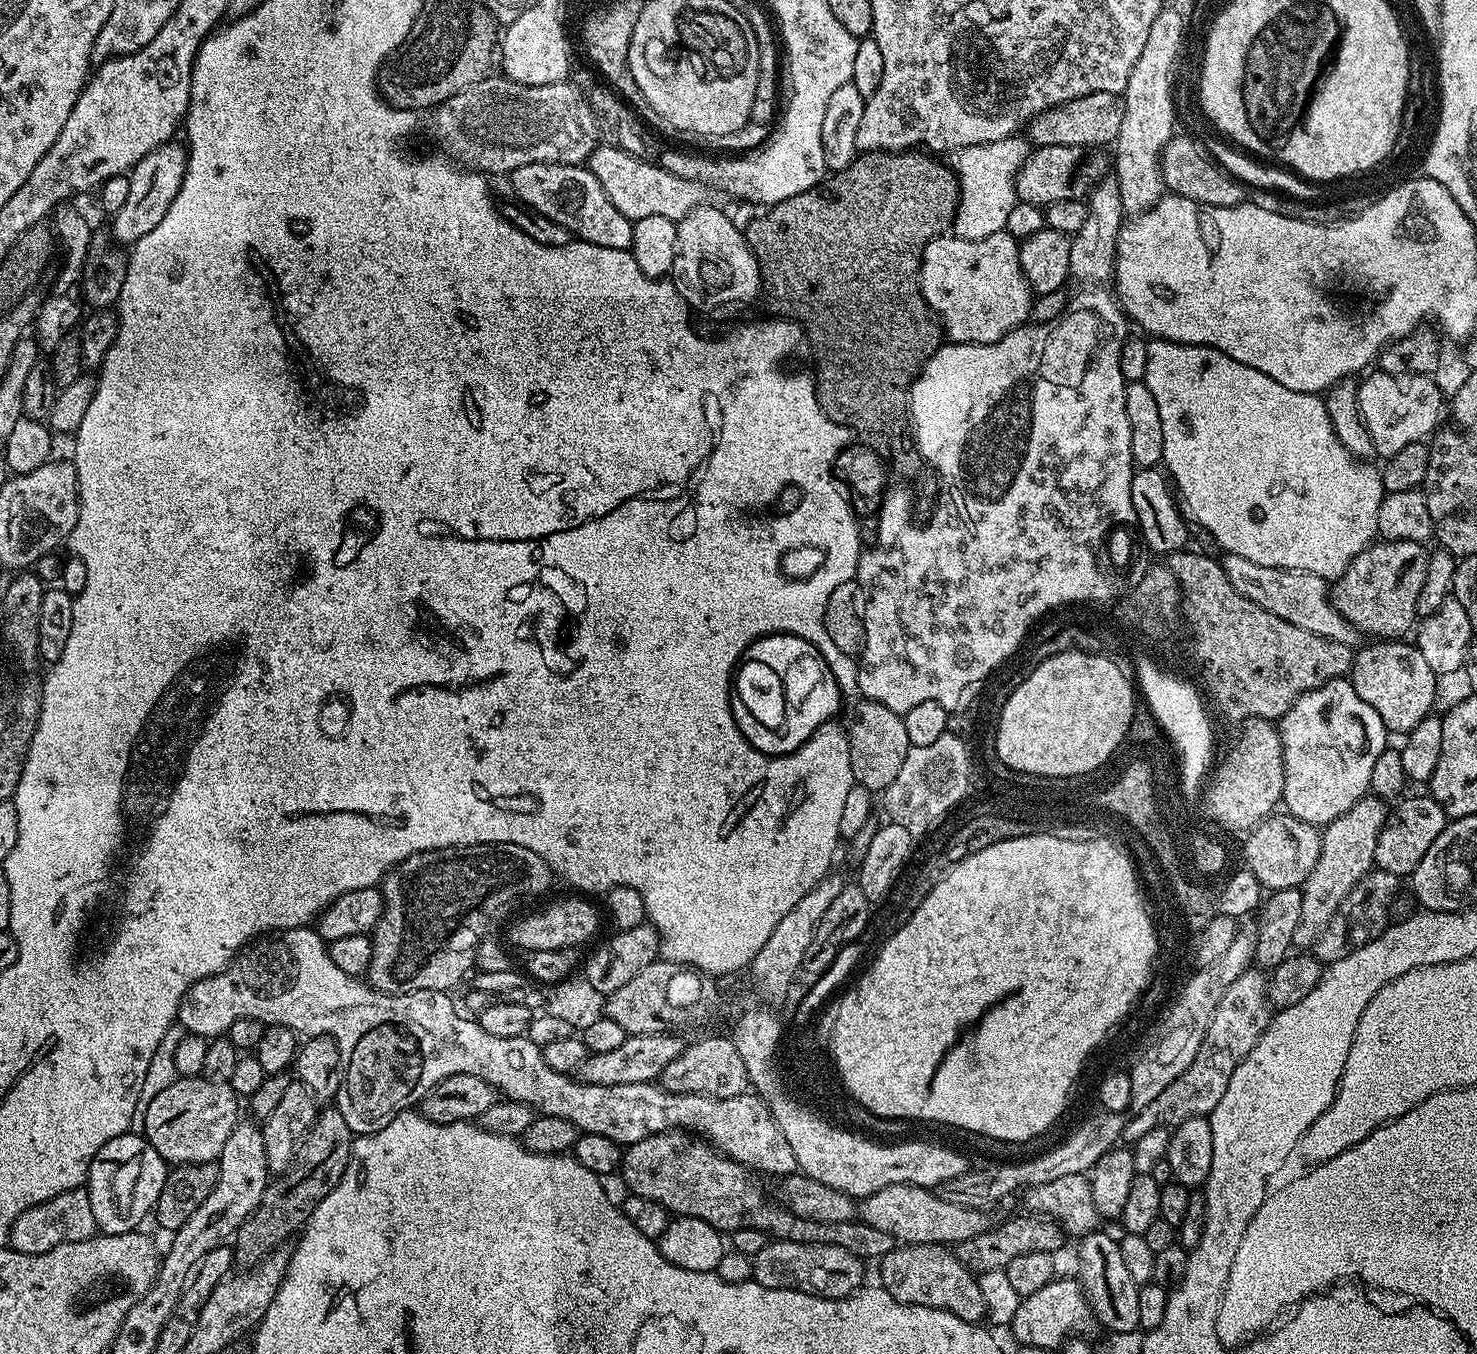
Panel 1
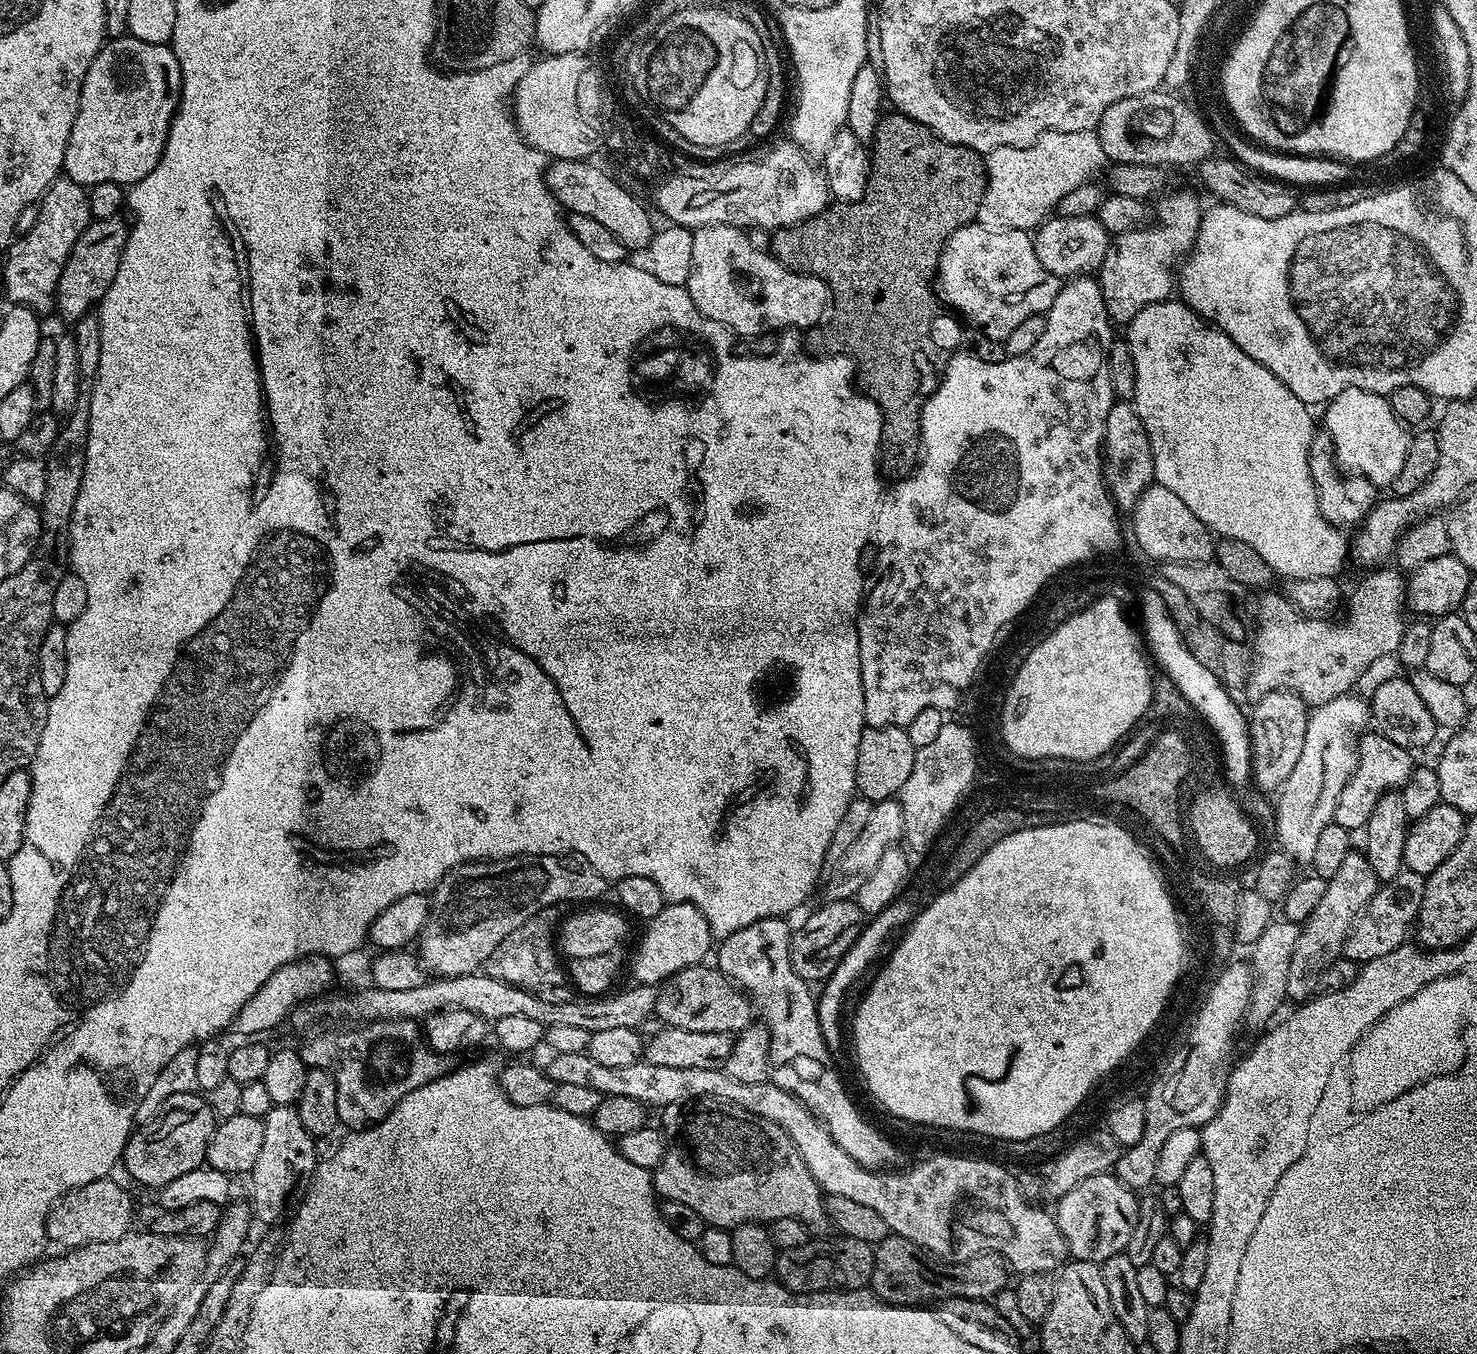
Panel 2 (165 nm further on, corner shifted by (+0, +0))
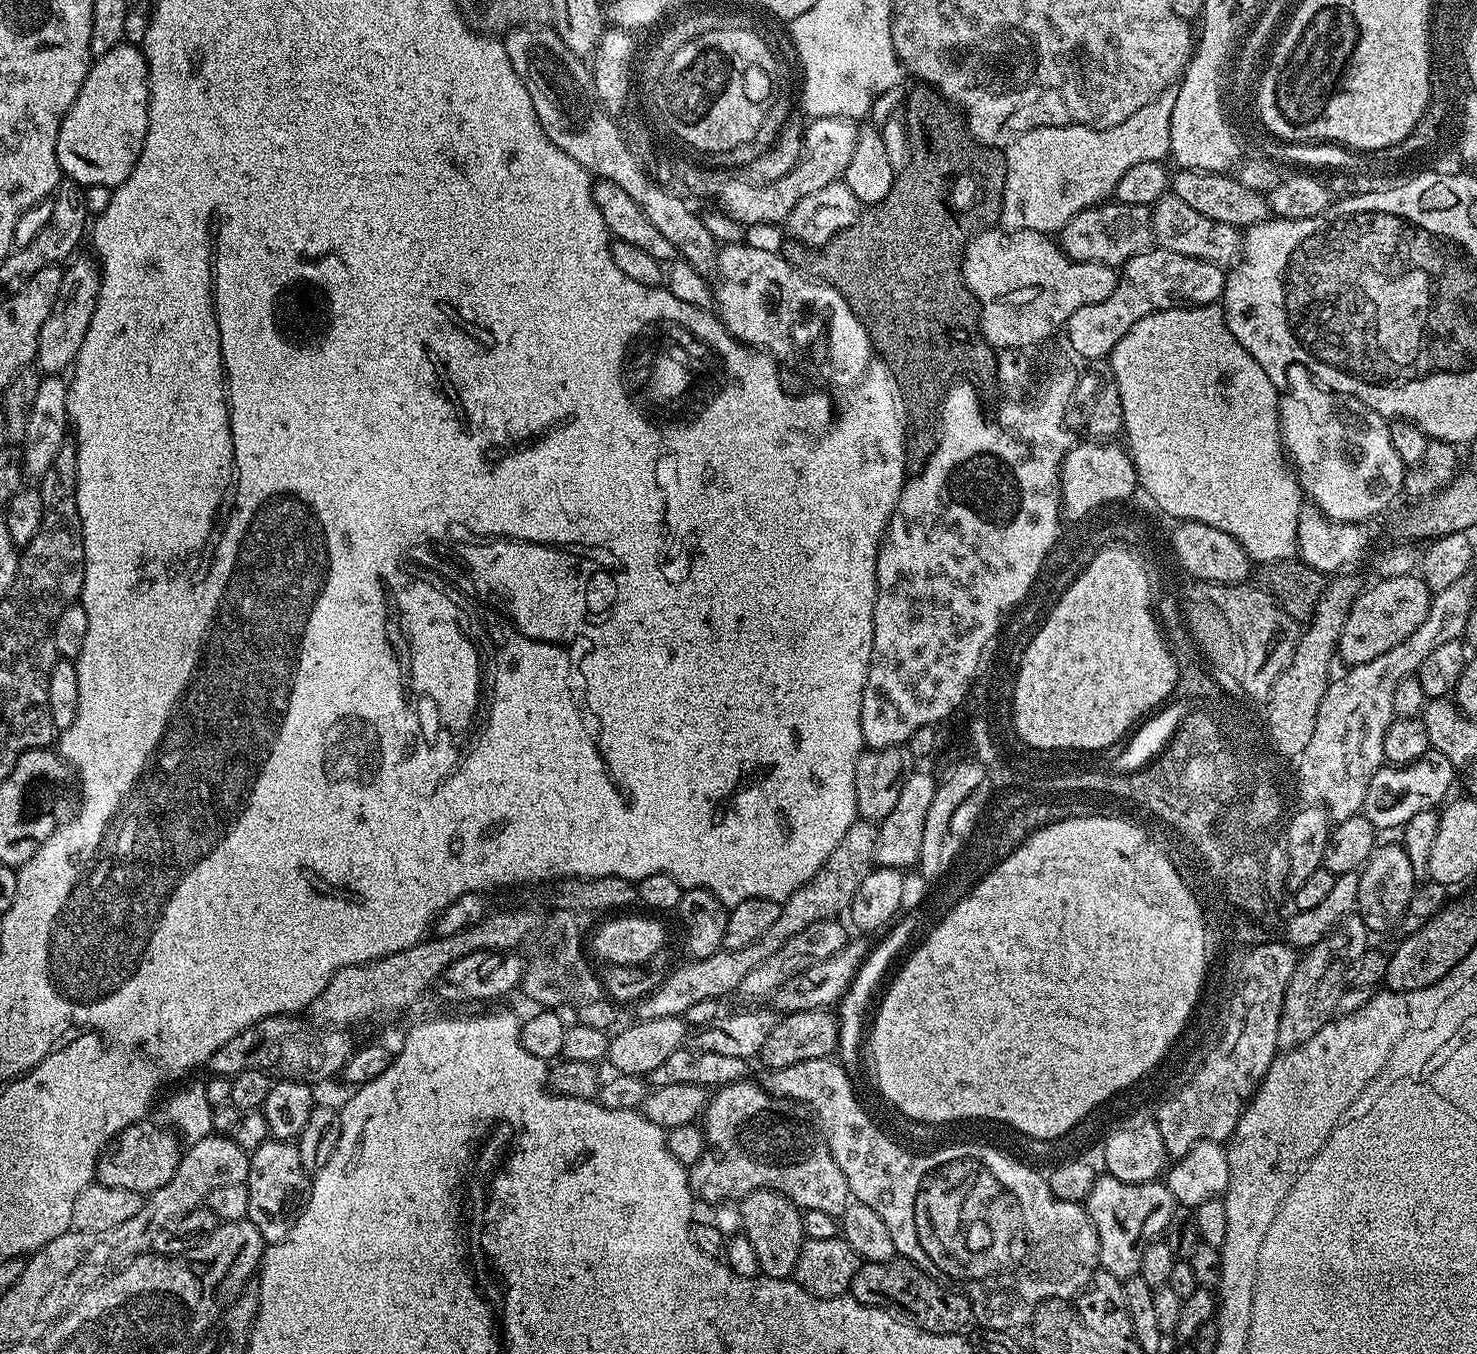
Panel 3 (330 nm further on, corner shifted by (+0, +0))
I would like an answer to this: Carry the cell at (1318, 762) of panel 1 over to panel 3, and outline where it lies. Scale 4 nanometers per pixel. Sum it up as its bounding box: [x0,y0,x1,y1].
[1362,750,1457,830]

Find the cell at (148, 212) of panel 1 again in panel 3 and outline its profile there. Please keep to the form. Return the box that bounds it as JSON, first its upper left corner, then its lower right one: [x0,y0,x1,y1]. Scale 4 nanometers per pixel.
[34,260,100,374]

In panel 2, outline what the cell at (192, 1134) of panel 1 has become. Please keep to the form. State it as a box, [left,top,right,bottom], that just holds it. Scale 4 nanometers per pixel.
[121,1092,218,1190]

